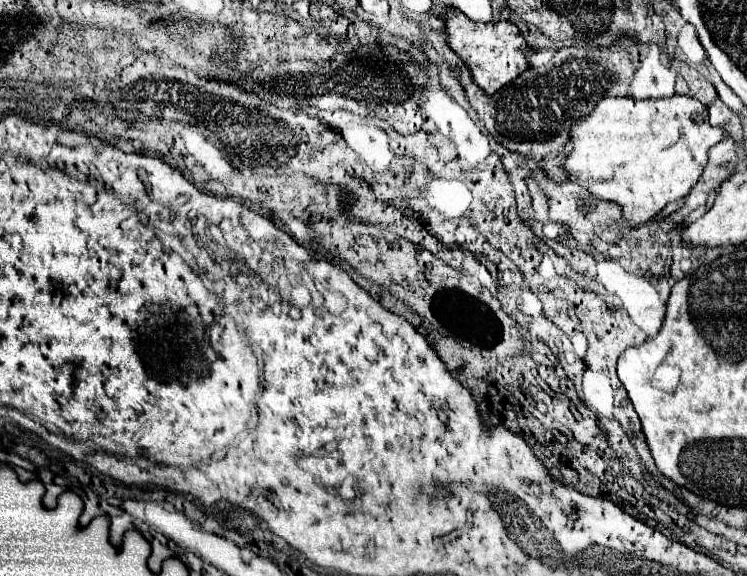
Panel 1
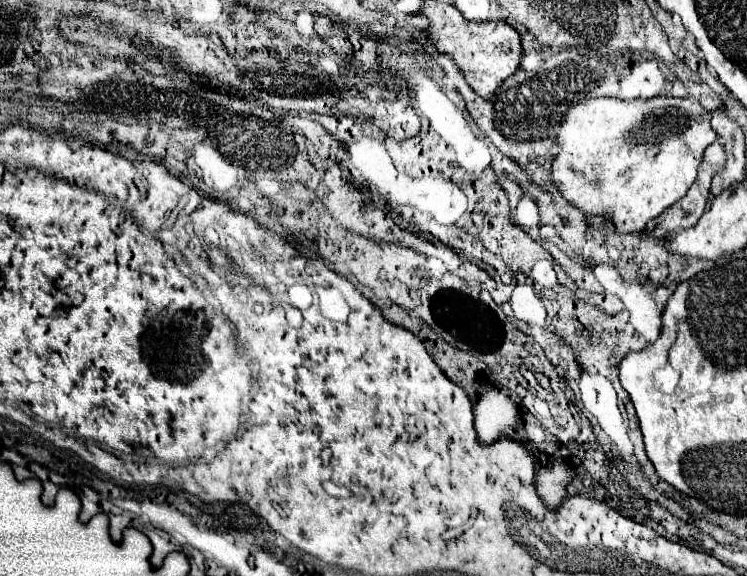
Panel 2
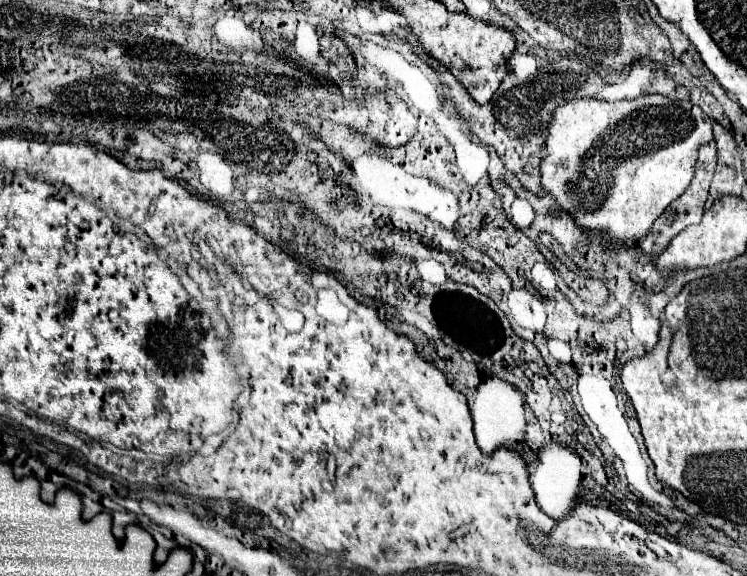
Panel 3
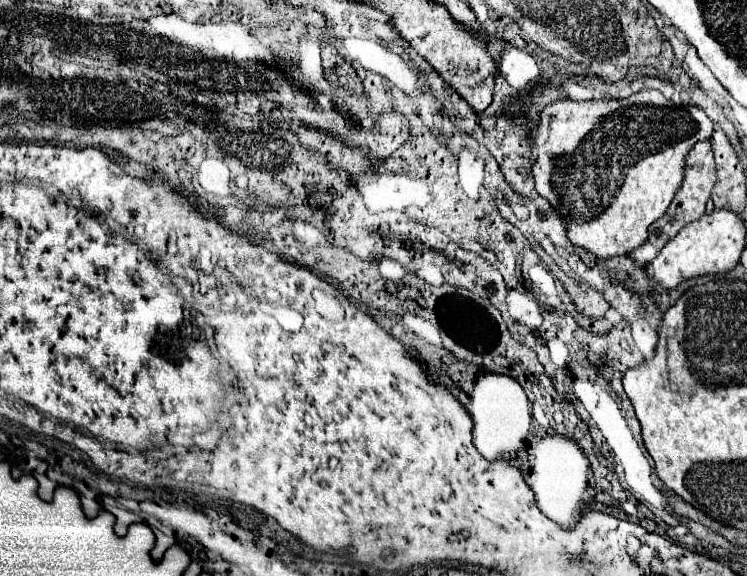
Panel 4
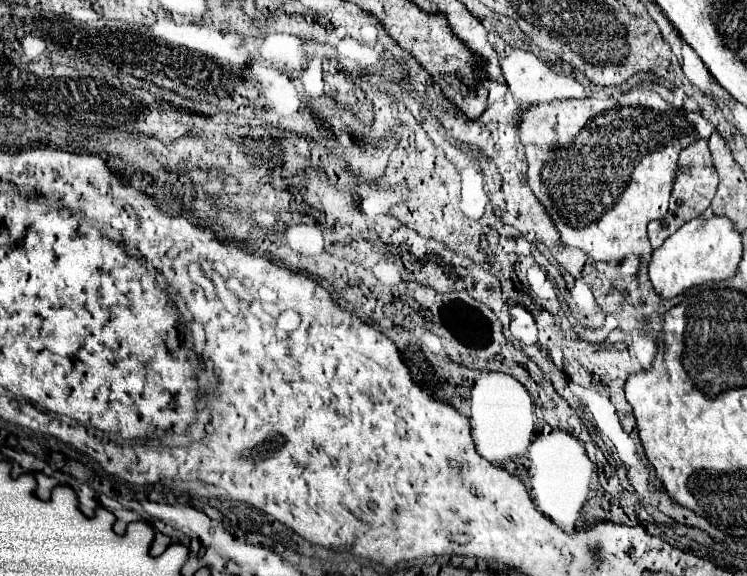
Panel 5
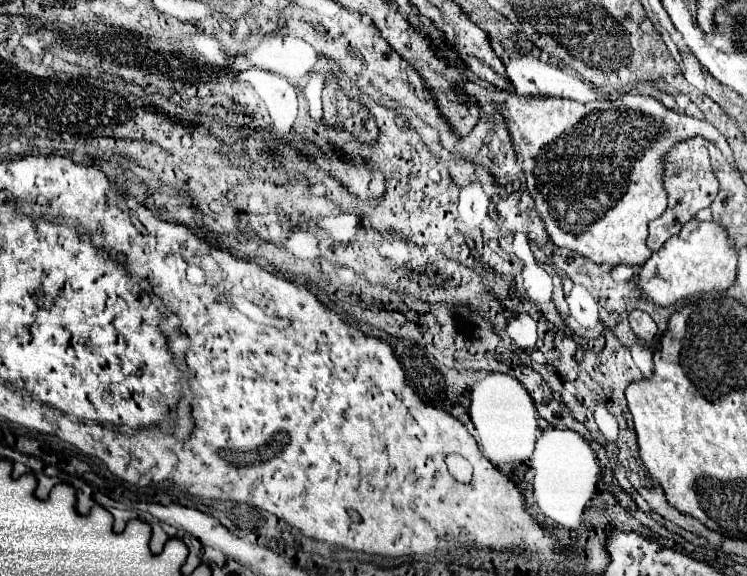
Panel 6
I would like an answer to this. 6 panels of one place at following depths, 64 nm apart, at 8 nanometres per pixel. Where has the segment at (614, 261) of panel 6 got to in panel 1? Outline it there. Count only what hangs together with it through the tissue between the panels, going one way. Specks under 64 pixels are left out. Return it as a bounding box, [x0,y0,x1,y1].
[562,96,724,228]

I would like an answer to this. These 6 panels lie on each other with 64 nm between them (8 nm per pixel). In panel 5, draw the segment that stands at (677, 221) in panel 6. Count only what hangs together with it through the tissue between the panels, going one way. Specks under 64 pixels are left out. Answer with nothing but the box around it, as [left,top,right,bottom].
[648,138,718,248]

